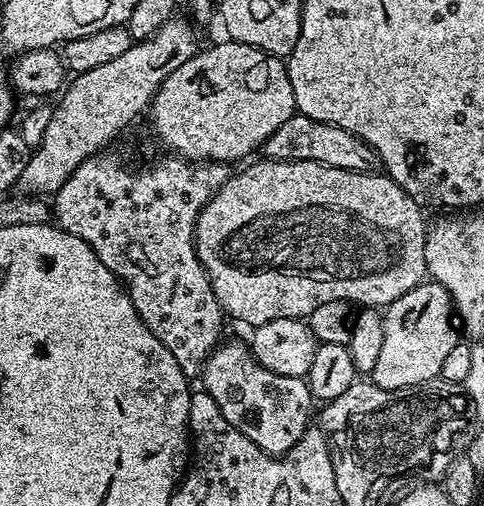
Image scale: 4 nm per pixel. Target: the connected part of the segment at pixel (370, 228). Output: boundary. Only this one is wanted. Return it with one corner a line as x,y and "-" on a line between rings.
264,157
262,161
245,167
240,174
232,173
225,185
203,205
195,225
195,251
205,268
207,278
211,281
211,287
223,308
224,315
231,317
232,314
237,321
248,322
248,327
254,328
261,324
269,324
269,320
306,319
313,312
313,308
329,304
329,300
350,302
359,308
386,308
428,277
425,240
429,222
428,219
423,219
424,207
418,206
394,180
387,177
386,173
362,174
356,170
333,168
309,160
282,162
276,158

